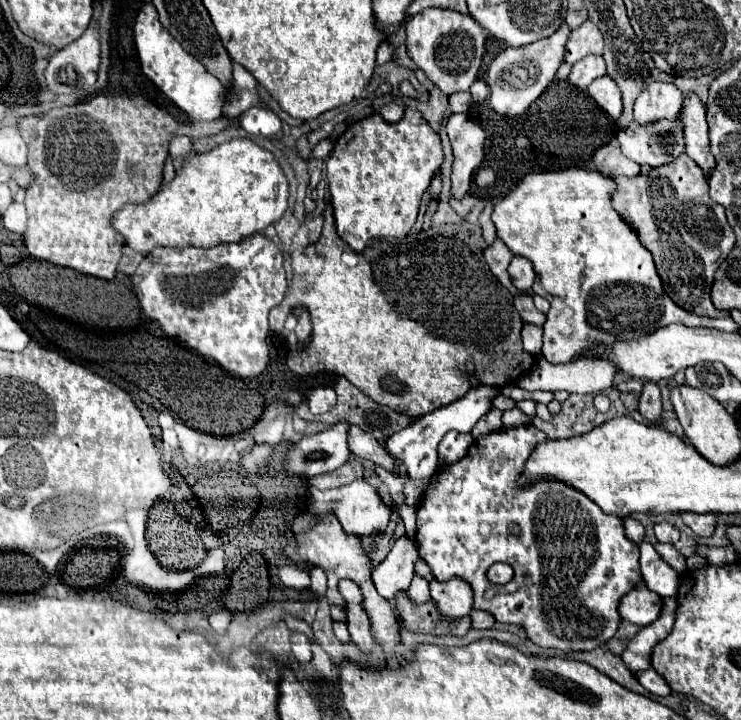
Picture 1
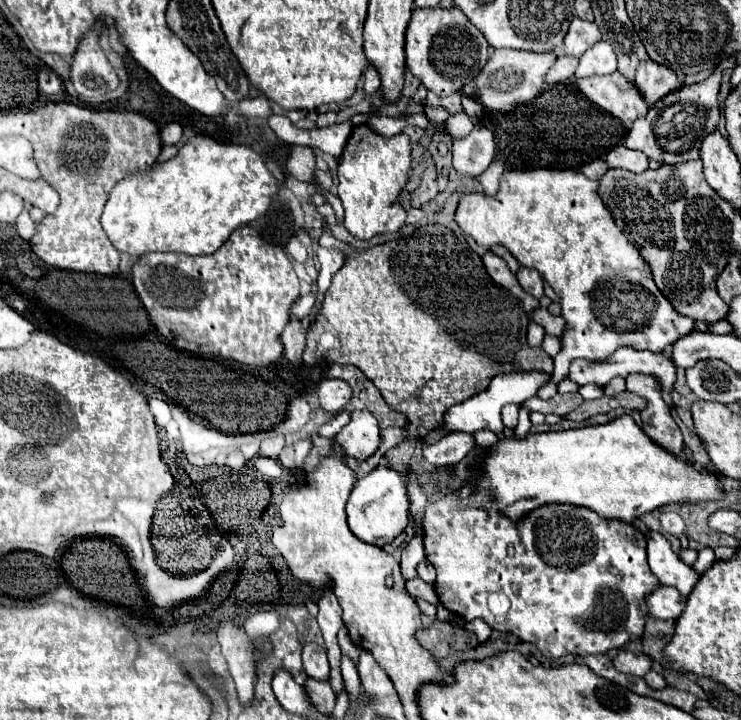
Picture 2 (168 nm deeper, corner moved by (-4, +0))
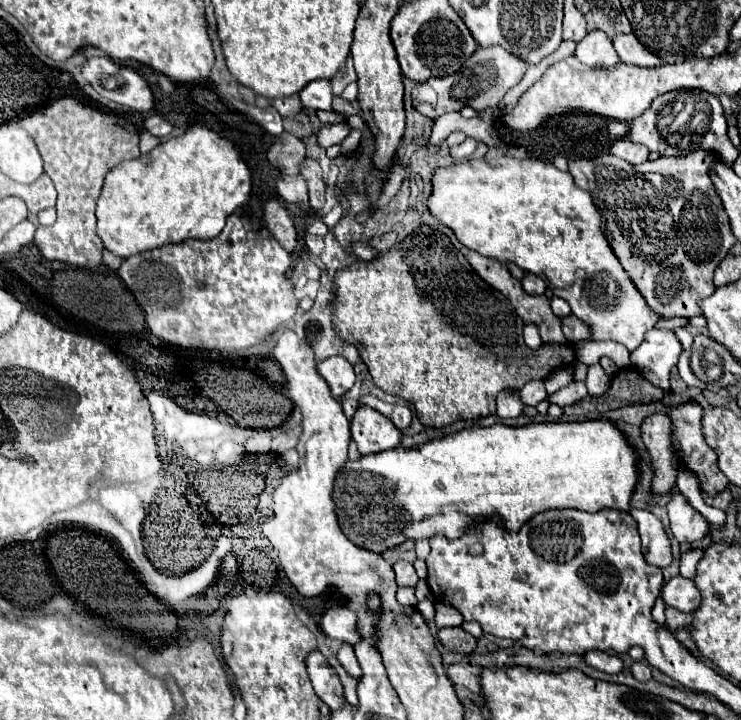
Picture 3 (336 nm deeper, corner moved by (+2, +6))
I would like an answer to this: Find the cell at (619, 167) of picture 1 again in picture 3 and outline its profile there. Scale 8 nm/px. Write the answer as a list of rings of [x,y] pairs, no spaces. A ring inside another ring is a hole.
[[[625,136],[625,138],[619,138],[613,144],[611,154],[615,154],[615,156],[619,156],[619,158],[623,158],[623,160],[627,160],[627,162],[631,162],[631,164],[637,166],[637,164],[643,164],[649,158],[649,148],[645,148],[641,144],[635,144],[635,142],[631,142]]]

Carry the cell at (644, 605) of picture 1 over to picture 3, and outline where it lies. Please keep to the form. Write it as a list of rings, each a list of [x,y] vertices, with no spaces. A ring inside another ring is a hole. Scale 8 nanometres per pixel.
[[[675,576],[671,578],[663,590],[661,590],[661,596],[665,598],[665,604],[667,606],[673,606],[681,612],[695,612],[701,604],[701,594],[695,586],[693,580],[687,580],[683,576]]]

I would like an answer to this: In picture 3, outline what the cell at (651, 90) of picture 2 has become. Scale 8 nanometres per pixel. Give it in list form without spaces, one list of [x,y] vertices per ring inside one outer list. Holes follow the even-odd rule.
[[[633,32],[629,34],[617,34],[613,36],[613,46],[619,54],[619,58],[627,64],[635,64],[635,66],[645,66],[645,68],[655,68],[657,64],[661,64],[661,60],[651,54]]]

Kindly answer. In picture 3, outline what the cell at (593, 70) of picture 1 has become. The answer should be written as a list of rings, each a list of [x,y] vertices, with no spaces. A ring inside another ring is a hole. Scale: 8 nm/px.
[[[593,30],[581,42],[577,42],[575,56],[591,68],[613,68],[619,62],[619,56],[605,32]]]

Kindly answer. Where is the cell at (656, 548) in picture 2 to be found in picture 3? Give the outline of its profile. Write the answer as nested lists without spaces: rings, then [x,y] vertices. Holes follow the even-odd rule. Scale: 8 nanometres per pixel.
[[[631,510],[633,518],[639,522],[639,532],[641,532],[641,542],[643,542],[643,556],[649,564],[667,568],[673,560],[671,556],[671,542],[669,536],[663,530],[661,520],[651,514],[649,510]]]

